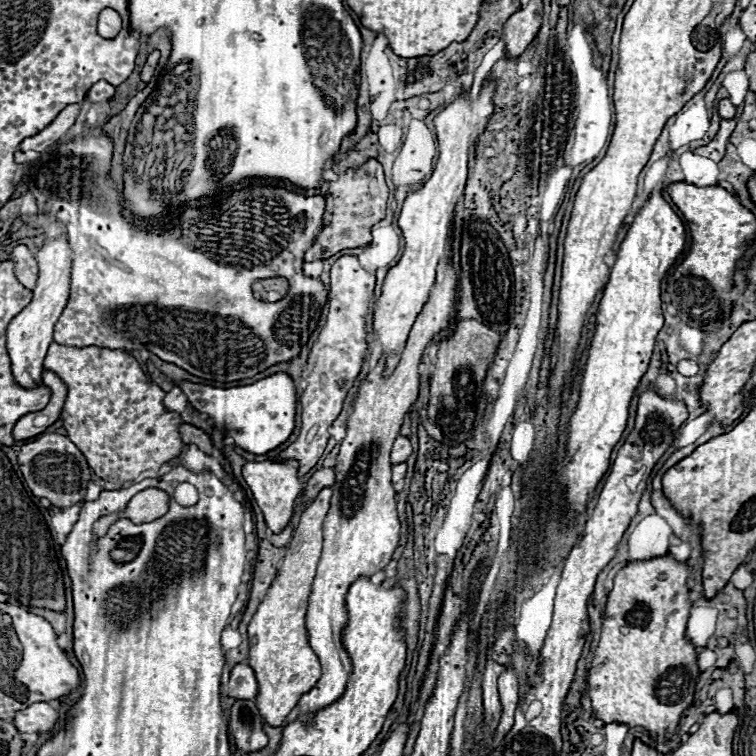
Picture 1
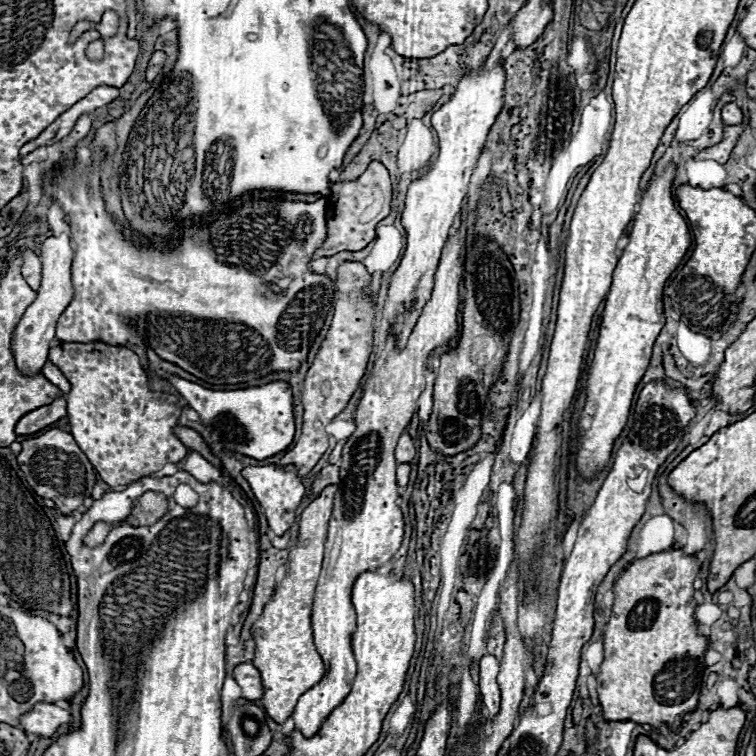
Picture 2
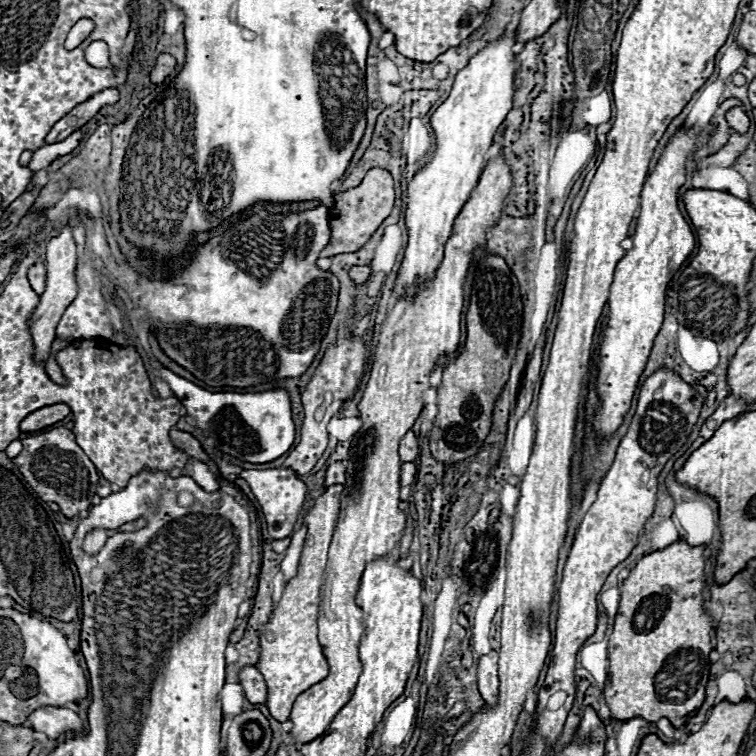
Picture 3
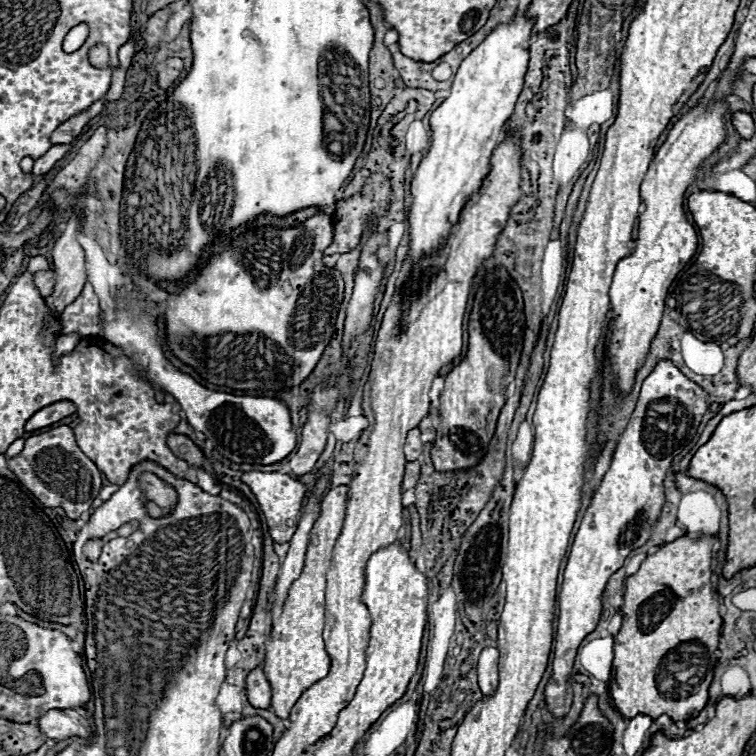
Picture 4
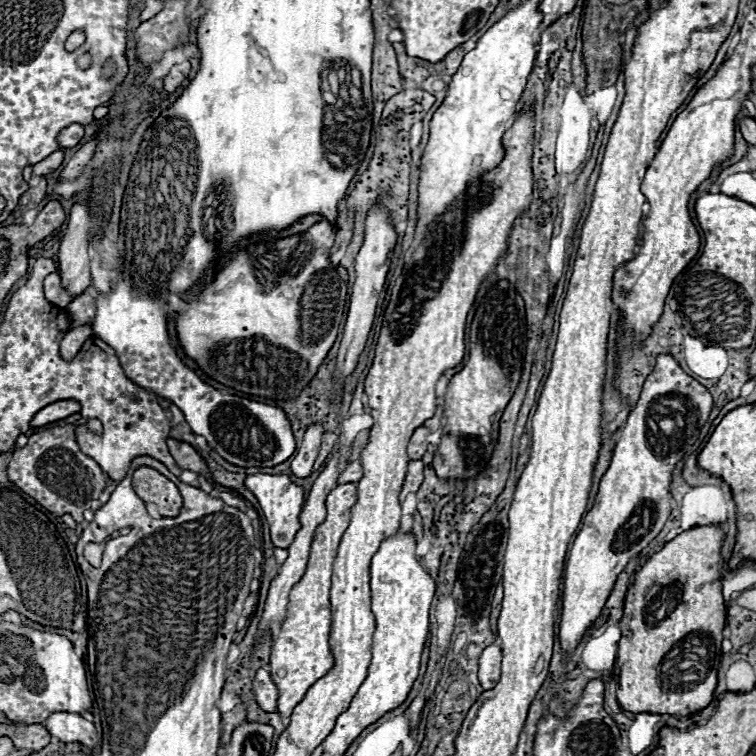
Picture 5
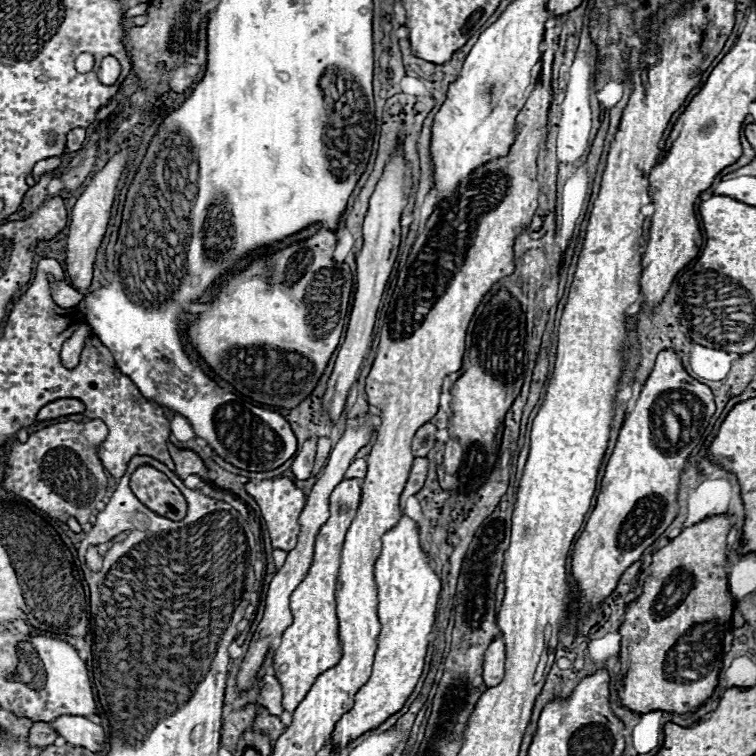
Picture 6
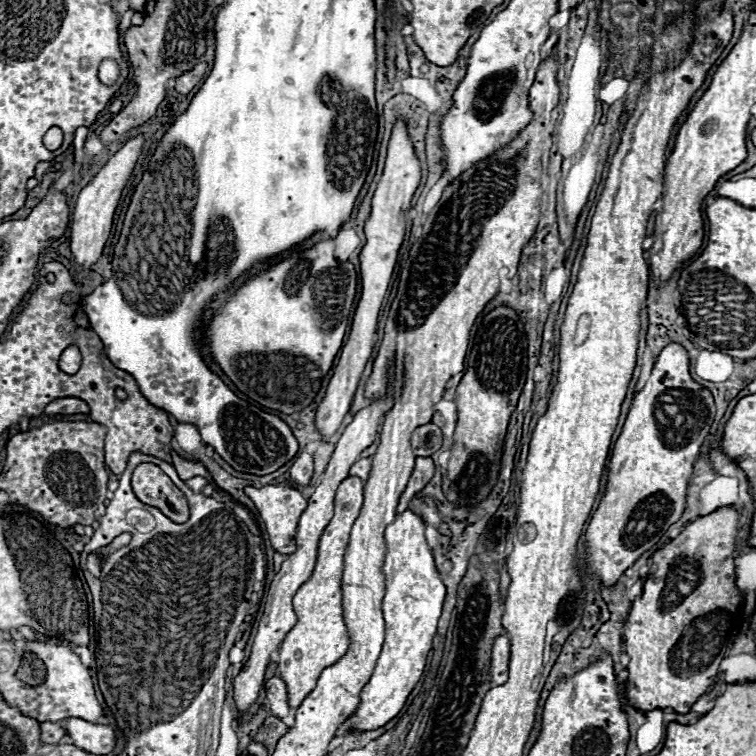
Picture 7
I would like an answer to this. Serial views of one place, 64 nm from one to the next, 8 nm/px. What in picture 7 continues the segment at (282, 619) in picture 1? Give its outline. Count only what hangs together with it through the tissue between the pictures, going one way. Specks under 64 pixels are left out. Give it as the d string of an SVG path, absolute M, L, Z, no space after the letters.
M348 476L336 490L336 508L334 518L326 526L320 546L318 546L318 562L308 578L300 586L294 596L294 610L298 614L298 624L288 632L280 646L280 660L278 670L280 678L286 682L288 688L288 704L290 708L298 708L302 700L314 690L320 674L324 668L332 666L338 658L348 652L350 634L344 622L344 608L342 608L342 572L344 572L344 552L350 540L350 530L360 514L364 500L364 482L358 476Z

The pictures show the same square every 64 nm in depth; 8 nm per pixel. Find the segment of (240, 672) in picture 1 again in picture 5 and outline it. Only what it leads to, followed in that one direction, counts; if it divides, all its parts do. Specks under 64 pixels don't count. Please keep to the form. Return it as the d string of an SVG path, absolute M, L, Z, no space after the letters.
M260 668L256 678L254 678L254 694L256 694L256 702L260 704L262 710L278 712L278 706L276 706L276 702L278 702L278 688L276 688L272 676L264 668Z

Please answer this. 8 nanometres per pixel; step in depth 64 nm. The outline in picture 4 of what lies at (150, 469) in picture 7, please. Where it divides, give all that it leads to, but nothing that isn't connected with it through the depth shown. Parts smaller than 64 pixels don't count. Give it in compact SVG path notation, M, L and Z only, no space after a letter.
M142 472L142 474L138 476L138 484L140 484L144 496L146 496L148 500L156 502L156 504L162 508L162 514L164 514L164 516L170 514L170 512L176 508L176 502L178 502L176 490L174 490L168 482L160 480L156 474L152 474L152 472Z

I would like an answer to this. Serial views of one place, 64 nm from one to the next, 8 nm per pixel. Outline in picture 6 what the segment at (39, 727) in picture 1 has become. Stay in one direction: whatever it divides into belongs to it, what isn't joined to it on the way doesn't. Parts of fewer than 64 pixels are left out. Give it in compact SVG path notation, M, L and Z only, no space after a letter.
M60 716L50 722L66 742L82 746L90 752L102 752L108 746L108 736L100 724L90 722L82 716Z

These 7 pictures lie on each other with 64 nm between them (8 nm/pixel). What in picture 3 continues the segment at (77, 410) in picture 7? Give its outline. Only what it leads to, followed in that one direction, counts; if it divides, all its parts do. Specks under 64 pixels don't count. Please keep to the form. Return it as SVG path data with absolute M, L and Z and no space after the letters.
M52 404L52 406L44 406L36 412L32 412L30 416L26 416L20 424L22 432L36 432L42 430L50 424L60 422L62 418L66 418L70 414L70 406L68 404Z

